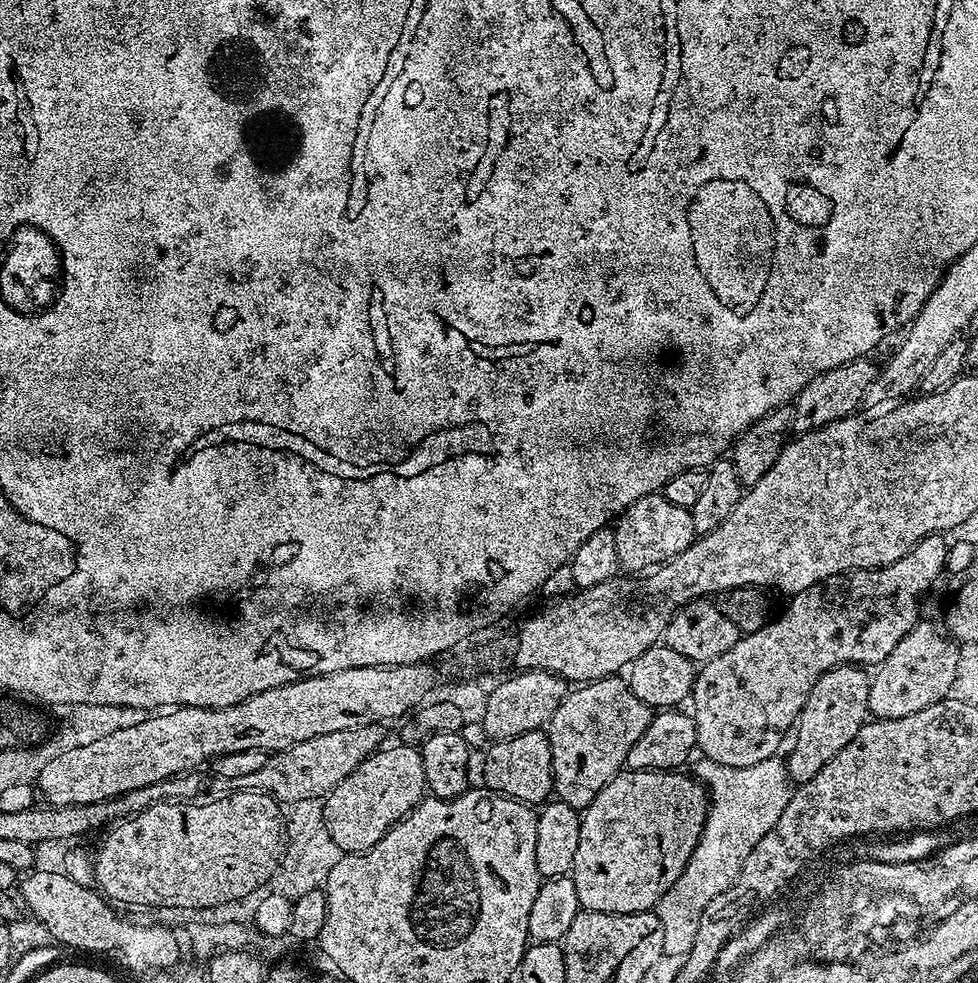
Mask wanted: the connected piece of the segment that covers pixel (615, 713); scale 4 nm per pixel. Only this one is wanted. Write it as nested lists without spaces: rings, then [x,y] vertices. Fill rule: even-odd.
[[[619,675],[608,676],[605,680],[594,680],[583,686],[576,686],[554,710],[552,721],[546,725],[550,750],[552,751],[552,787],[555,799],[566,802],[570,807],[583,810],[598,798],[598,794],[626,765],[626,754],[630,746],[642,738],[642,730],[651,722],[654,712],[630,690],[627,679]]]

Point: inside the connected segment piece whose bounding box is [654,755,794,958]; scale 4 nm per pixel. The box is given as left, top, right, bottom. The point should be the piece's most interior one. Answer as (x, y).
(744, 803)

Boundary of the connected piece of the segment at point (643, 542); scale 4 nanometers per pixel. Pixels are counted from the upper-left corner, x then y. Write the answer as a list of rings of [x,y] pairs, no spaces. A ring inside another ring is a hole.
[[[660,492],[638,498],[638,502],[621,512],[615,521],[614,531],[614,543],[618,545],[618,562],[621,569],[628,574],[644,574],[655,570],[682,554],[682,550],[689,548],[698,539],[691,511],[682,506],[674,506],[674,502],[666,502]]]

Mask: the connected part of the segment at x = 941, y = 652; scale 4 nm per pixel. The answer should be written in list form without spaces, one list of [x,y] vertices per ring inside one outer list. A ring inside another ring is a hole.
[[[916,623],[875,669],[868,703],[868,711],[875,719],[889,720],[918,714],[918,710],[926,710],[926,706],[945,699],[951,693],[948,691],[957,687],[960,649],[956,641],[939,627],[936,629],[934,625],[924,623]]]

